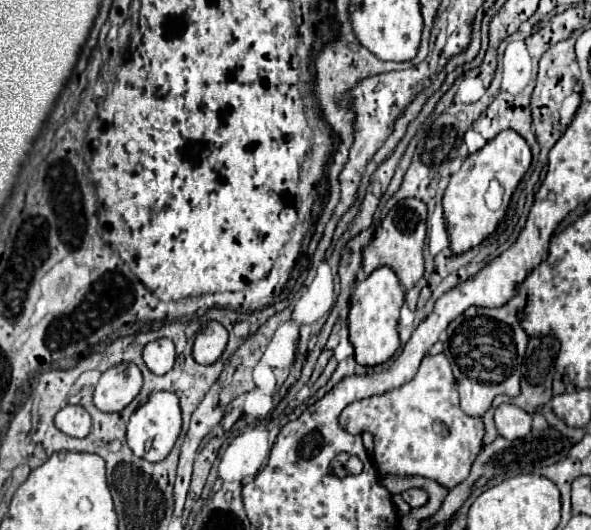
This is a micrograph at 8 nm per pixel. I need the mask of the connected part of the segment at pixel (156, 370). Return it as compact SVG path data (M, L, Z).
M169 338L149 342L143 348L143 360L153 374L165 374L175 362L175 344Z

